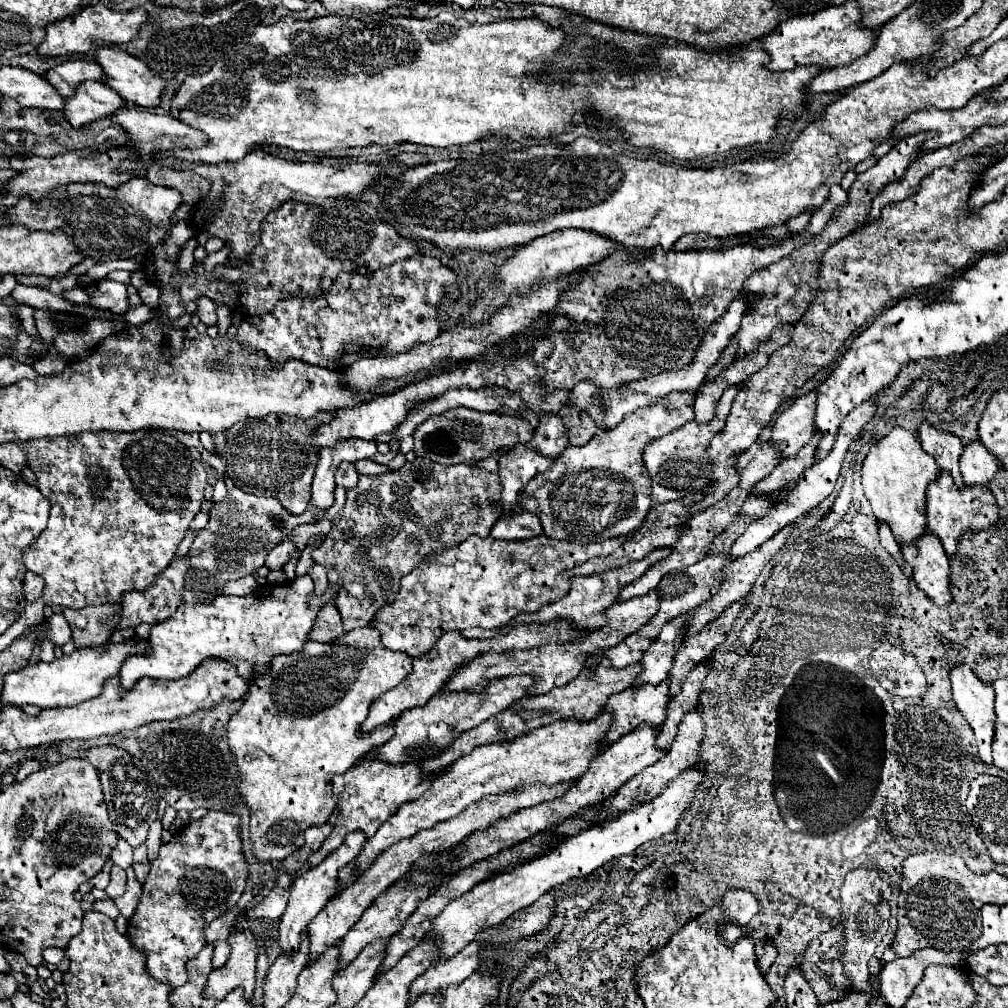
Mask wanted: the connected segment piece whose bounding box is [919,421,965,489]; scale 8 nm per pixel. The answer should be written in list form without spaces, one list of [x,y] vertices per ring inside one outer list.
[[[923,421],[919,427],[919,441],[923,449],[937,461],[937,465],[951,473],[955,485],[961,489],[965,483],[959,471],[959,455],[963,453],[961,439],[949,431],[943,431],[929,421]]]

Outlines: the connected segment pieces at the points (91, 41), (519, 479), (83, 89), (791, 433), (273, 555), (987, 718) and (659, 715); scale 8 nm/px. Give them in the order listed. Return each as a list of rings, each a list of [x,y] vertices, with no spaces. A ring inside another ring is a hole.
[[[103,3],[87,5],[73,15],[67,15],[67,17],[47,25],[47,37],[39,45],[39,55],[55,57],[55,55],[67,55],[67,53],[69,55],[87,53],[95,43],[103,43],[103,41],[113,43],[113,45],[129,43],[139,33],[143,21],[147,21],[147,11],[143,7],[137,7],[131,11],[113,11],[113,9],[105,7]]]
[[[515,445],[509,455],[499,457],[499,479],[503,485],[503,513],[509,513],[517,503],[517,493],[533,479],[537,473],[551,469],[555,459],[543,457],[527,445]]]
[[[83,81],[83,85],[77,87],[75,95],[65,99],[63,115],[67,115],[71,127],[81,127],[115,113],[123,107],[123,103],[125,101],[117,93],[111,93],[111,89],[99,81]]]
[[[815,391],[797,397],[791,407],[787,407],[771,427],[771,445],[783,453],[783,457],[793,457],[797,451],[809,443],[813,437],[813,417],[815,417]]]
[[[283,541],[283,543],[279,543],[269,555],[267,555],[267,561],[265,561],[265,565],[269,567],[269,571],[277,571],[277,569],[281,569],[285,563],[287,563],[287,557],[289,557],[289,553],[295,549],[295,545],[291,543],[291,541]]]
[[[961,663],[949,671],[951,685],[953,685],[953,699],[957,709],[973,727],[977,737],[979,759],[991,763],[991,741],[993,741],[993,725],[995,725],[995,711],[993,699],[995,691],[991,685],[983,685],[979,677],[971,671],[967,663]]]
[[[669,683],[659,685],[641,685],[639,689],[629,687],[607,699],[607,705],[601,709],[611,715],[611,725],[607,729],[605,741],[617,741],[619,737],[635,731],[641,723],[663,725],[665,709],[669,699]]]

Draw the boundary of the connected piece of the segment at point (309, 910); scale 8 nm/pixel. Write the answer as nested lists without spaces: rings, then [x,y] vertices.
[[[351,833],[345,837],[345,843],[329,853],[319,865],[311,867],[309,871],[305,871],[301,877],[297,877],[293,883],[291,883],[291,889],[289,889],[289,901],[287,901],[287,909],[281,917],[281,923],[279,923],[279,947],[281,947],[281,953],[287,955],[287,953],[293,953],[297,947],[299,947],[299,941],[303,937],[303,931],[307,929],[309,921],[325,907],[327,899],[333,897],[337,893],[337,871],[343,867],[343,865],[349,865],[355,861],[355,857],[359,855],[361,847],[365,845],[365,837],[363,833]]]

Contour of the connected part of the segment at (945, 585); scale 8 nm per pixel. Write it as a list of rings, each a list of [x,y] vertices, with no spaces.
[[[925,531],[911,545],[901,545],[905,561],[913,567],[913,577],[937,605],[951,601],[949,593],[949,559],[935,535]]]

